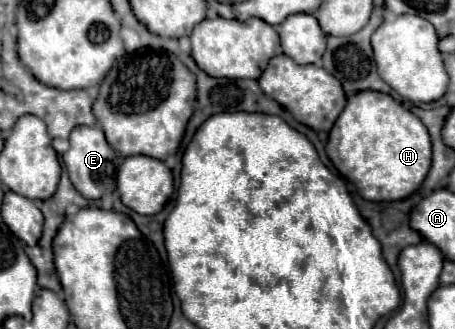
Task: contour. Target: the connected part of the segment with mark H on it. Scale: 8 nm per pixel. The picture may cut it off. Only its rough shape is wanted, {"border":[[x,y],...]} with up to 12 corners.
{"border":[[389,94],[349,96],[325,152],[371,202],[407,198],[431,138]]}

